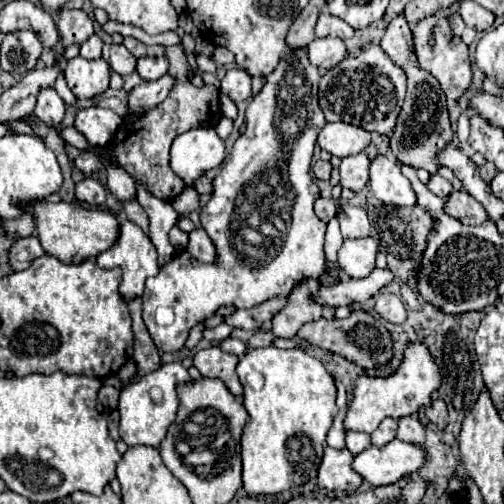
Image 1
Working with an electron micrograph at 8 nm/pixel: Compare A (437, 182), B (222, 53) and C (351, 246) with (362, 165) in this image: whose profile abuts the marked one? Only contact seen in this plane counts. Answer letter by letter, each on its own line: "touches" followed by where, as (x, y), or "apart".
A: apart
B: apart
C: apart

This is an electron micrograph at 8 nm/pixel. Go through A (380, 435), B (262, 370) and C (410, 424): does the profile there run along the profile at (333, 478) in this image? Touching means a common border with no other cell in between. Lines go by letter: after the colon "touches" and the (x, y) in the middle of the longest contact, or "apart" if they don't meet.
A: apart
B: touches (320, 462)
C: apart

